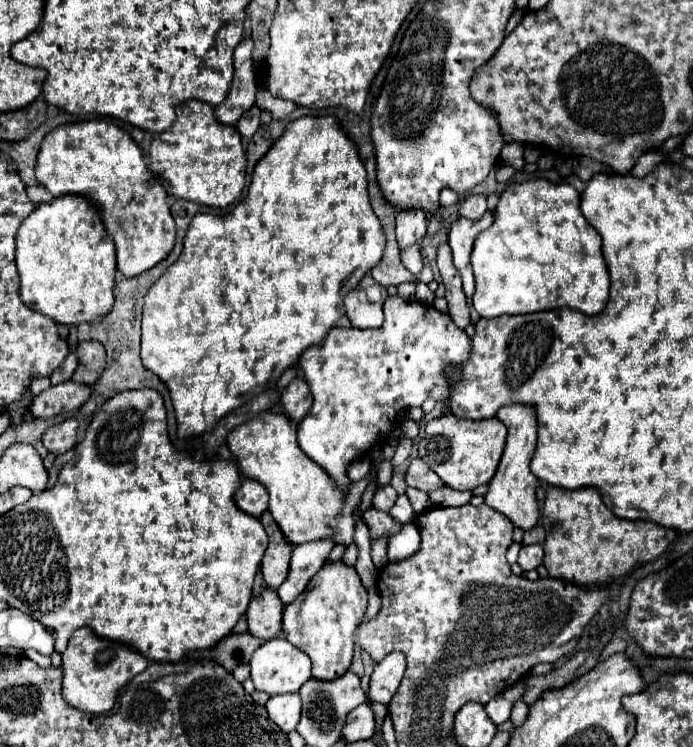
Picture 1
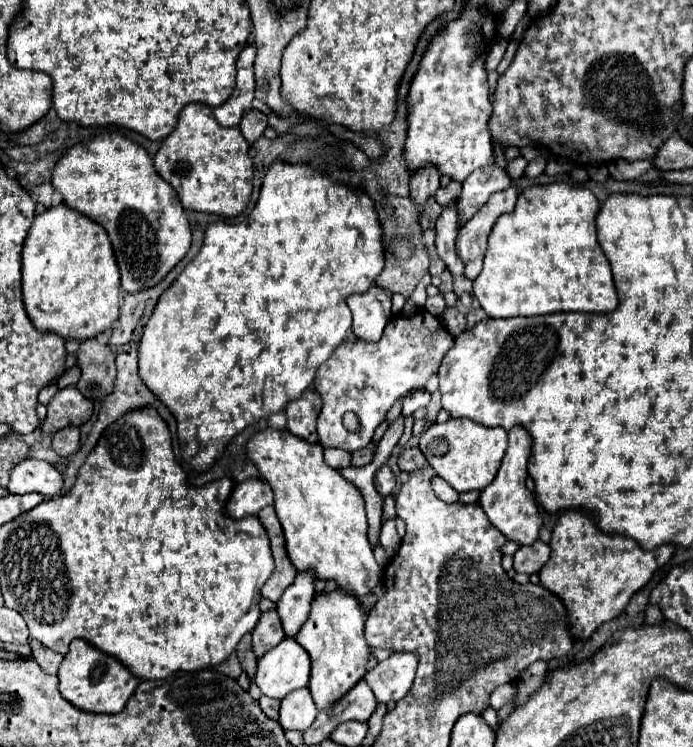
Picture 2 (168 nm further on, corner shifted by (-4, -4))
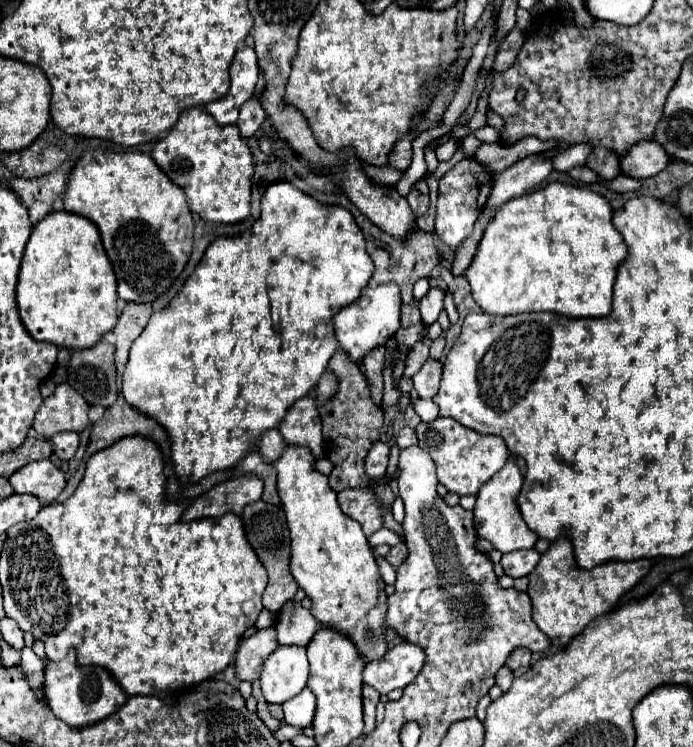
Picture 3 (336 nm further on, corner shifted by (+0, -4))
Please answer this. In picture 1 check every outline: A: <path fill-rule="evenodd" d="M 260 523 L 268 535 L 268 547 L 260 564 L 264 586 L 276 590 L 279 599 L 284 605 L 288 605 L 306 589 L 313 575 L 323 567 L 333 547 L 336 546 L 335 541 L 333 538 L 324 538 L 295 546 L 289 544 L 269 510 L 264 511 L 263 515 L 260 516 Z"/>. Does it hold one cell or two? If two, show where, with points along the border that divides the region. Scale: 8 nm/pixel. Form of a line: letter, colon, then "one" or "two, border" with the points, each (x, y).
A: two, border (294, 546), (286, 577), (277, 590)

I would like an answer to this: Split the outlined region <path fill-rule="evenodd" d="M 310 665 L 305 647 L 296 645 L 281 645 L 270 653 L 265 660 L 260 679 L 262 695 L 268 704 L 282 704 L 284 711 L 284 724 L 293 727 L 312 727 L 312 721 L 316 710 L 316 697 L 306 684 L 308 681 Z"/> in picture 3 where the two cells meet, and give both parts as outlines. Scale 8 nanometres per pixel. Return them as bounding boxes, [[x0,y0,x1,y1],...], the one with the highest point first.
[[258,647,309,704],[282,686,316,729]]

